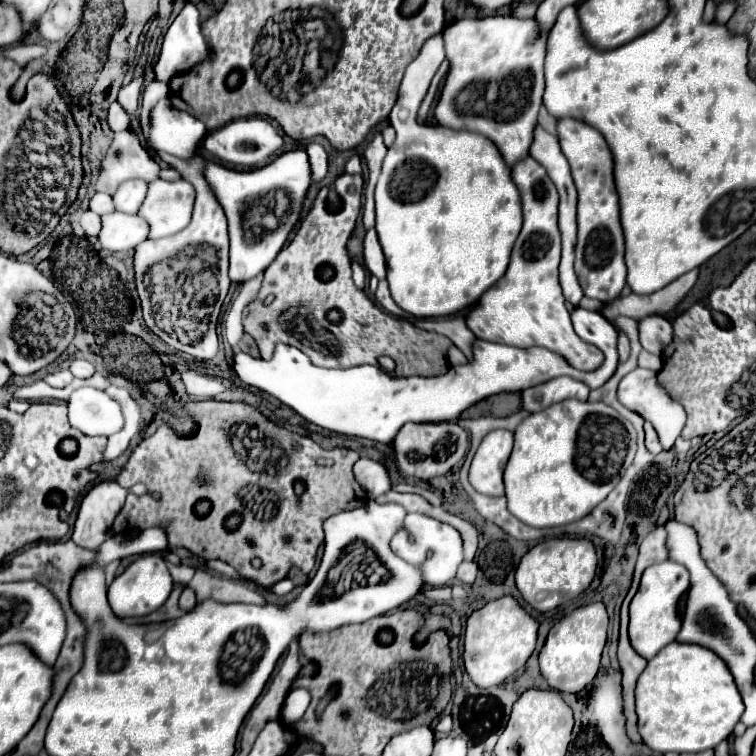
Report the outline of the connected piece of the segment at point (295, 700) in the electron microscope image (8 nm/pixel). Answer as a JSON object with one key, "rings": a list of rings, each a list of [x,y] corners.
{"rings":[[[303,688],[289,692],[281,711],[284,722],[290,725],[290,723],[298,721],[304,715],[310,701],[310,693]]]}

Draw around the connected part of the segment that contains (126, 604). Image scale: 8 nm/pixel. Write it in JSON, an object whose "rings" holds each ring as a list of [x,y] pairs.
{"rings":[[[151,553],[151,555],[139,557],[135,563],[131,563],[111,583],[107,595],[109,595],[109,605],[117,617],[141,617],[141,615],[149,615],[153,611],[157,611],[171,595],[171,589],[173,589],[173,579],[169,575],[163,555]]]}

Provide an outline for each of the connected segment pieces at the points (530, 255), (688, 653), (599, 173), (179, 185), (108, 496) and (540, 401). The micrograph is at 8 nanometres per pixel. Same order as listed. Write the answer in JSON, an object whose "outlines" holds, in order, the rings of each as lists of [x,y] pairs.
{"outlines":[[[[525,157],[513,165],[513,181],[515,181],[515,185],[521,193],[521,201],[523,201],[523,229],[515,241],[507,273],[503,275],[503,279],[497,281],[497,285],[493,285],[489,291],[485,291],[485,295],[481,295],[477,305],[467,313],[467,325],[479,339],[489,339],[495,343],[507,343],[507,345],[517,345],[517,347],[539,345],[539,347],[559,353],[575,369],[595,371],[603,363],[603,351],[597,349],[595,345],[585,343],[575,333],[569,311],[565,307],[561,285],[559,285],[557,267],[559,267],[559,259],[561,259],[561,233],[557,227],[559,195],[557,195],[555,183],[549,179],[545,167],[541,163],[537,163],[533,157]]],[[[673,641],[663,647],[637,681],[637,715],[643,743],[657,753],[697,753],[725,741],[745,711],[727,663],[701,645]]],[[[557,119],[557,137],[561,149],[571,165],[571,175],[579,193],[577,221],[579,221],[579,241],[575,249],[575,273],[579,285],[587,297],[599,299],[601,303],[619,297],[625,287],[625,261],[623,261],[623,231],[619,223],[619,197],[613,179],[613,153],[605,137],[591,125],[573,119]]],[[[157,179],[149,183],[149,195],[139,211],[139,215],[149,221],[149,239],[161,239],[183,231],[191,221],[193,203],[195,189],[185,179]]],[[[115,481],[97,483],[81,501],[73,541],[89,551],[109,537],[109,529],[125,503],[127,491]]],[[[555,377],[537,387],[529,387],[523,393],[523,409],[525,411],[543,411],[557,401],[565,401],[569,397],[585,401],[589,397],[589,387],[573,377]]]]}

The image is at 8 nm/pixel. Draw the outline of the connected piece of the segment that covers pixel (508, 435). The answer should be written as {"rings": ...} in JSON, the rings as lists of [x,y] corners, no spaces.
{"rings":[[[507,429],[491,431],[481,441],[469,469],[469,481],[477,491],[493,497],[505,493],[503,471],[513,451],[513,441],[513,431]]]}

